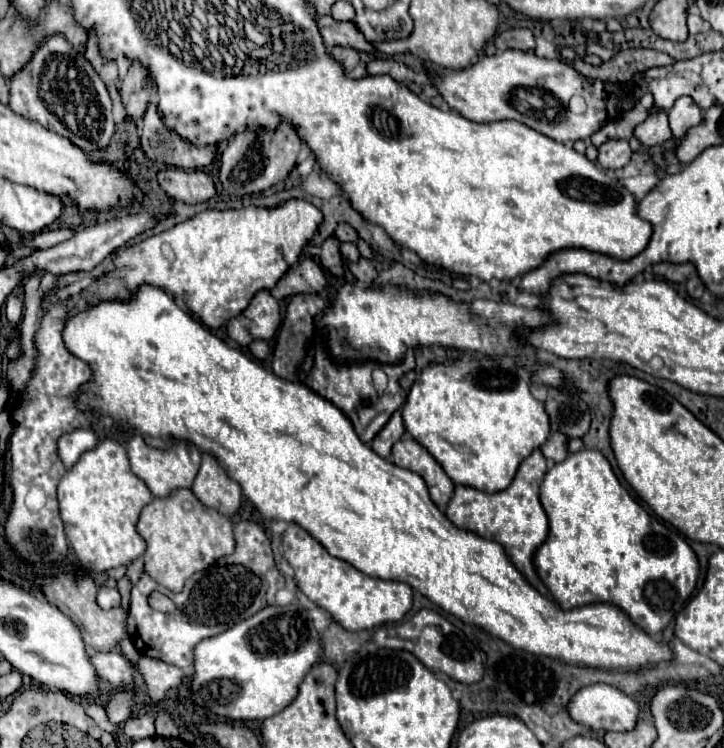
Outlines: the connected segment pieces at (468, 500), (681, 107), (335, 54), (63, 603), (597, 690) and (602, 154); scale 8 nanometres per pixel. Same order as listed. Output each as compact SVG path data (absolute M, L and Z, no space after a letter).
M537 448L521 462L513 482L505 490L487 494L477 488L471 488L471 486L455 486L453 498L445 510L447 518L455 526L459 526L463 530L471 530L483 538L497 540L499 544L503 544L511 562L515 564L515 568L521 574L525 574L529 584L535 588L545 588L545 584L539 580L535 564L533 564L533 554L545 542L547 532L549 532L547 514L539 502L539 486L541 486L545 472L547 472L547 460L541 454L541 450Z
M691 96L679 98L669 110L669 124L671 124L675 138L681 138L681 134L697 126L697 122L701 122L701 108L693 102Z
M335 46L335 48L331 48L331 50L329 50L329 54L331 54L331 58L333 58L333 60L337 60L337 62L345 68L345 72L351 72L351 70L359 64L359 52L357 52L357 50L353 50L353 48Z
M69 574L57 576L53 580L43 580L41 582L41 590L45 594L45 598L55 604L63 614L67 614L75 626L81 630L83 640L89 648L97 650L97 652L113 652L117 648L117 644L127 638L127 614L123 612L123 608L113 608L113 610L103 610L97 604L97 586L91 578L83 576L83 578L75 578Z
M607 684L579 690L567 710L575 722L611 732L631 732L643 714L633 698Z
M609 138L607 142L603 142L599 146L599 158L597 160L605 170L619 170L629 162L629 158L631 158L631 148L629 148L627 140Z

